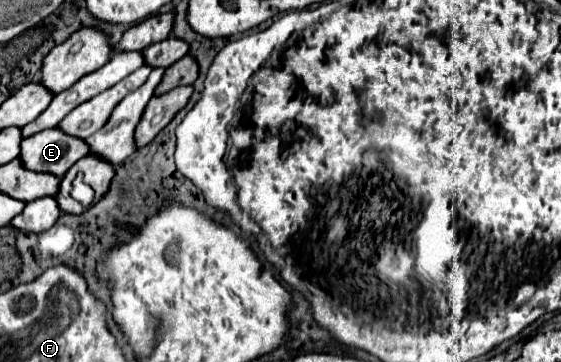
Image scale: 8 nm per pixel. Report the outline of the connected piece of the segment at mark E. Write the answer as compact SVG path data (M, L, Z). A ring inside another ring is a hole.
M55 127L23 139L19 159L25 169L35 173L57 173L57 177L61 177L71 165L85 157L87 151L83 139L65 135Z

